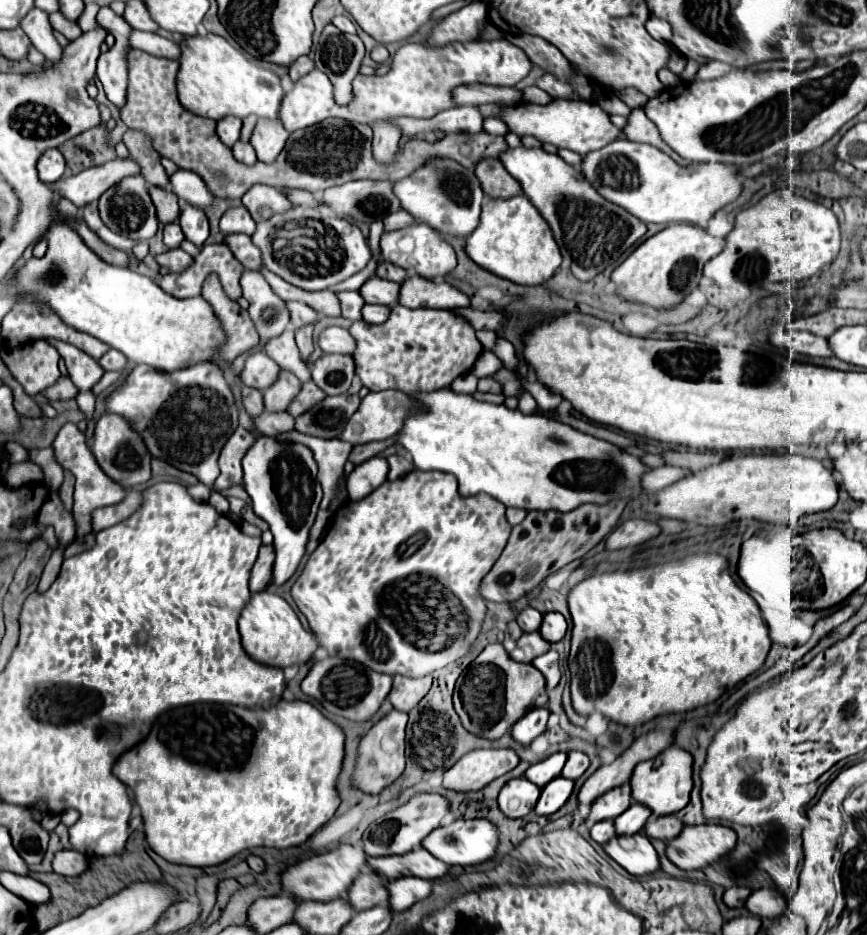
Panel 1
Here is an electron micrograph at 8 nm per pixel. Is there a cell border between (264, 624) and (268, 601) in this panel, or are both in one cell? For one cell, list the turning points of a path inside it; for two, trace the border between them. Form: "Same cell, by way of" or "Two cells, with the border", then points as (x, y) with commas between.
Same cell, by way of (264, 620), (272, 610)

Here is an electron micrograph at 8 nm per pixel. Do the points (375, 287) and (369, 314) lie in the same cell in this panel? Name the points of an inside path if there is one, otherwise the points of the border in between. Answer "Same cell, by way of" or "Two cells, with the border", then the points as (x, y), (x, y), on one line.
Two cells, with the border (365, 303), (389, 306), (391, 309)

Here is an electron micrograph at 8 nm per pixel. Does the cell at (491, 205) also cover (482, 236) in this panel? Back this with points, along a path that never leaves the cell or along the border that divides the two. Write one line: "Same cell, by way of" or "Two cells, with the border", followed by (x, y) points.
Same cell, by way of (488, 221)

